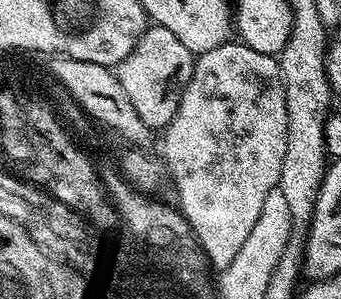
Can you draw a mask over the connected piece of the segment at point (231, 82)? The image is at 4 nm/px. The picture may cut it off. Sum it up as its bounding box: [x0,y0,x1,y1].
[163,43,287,271]

